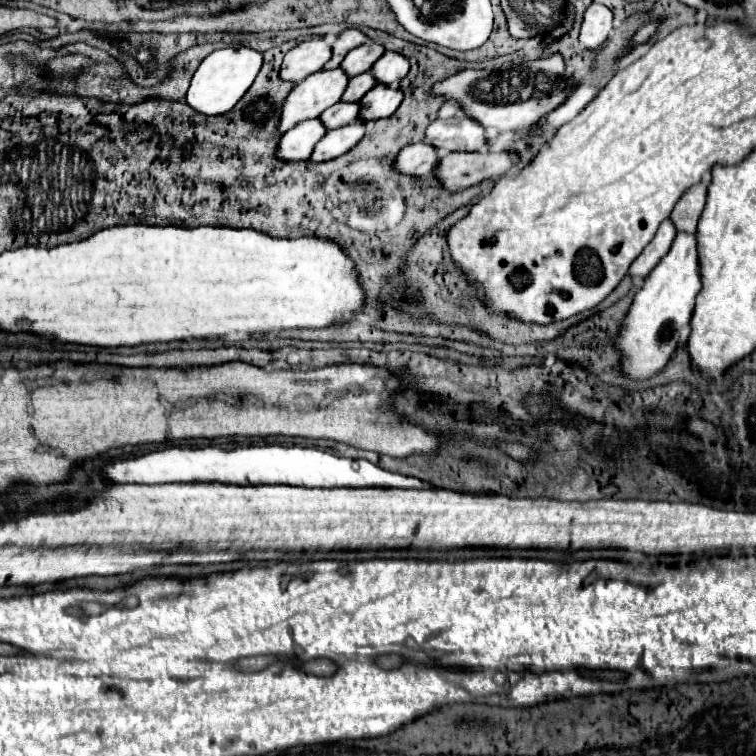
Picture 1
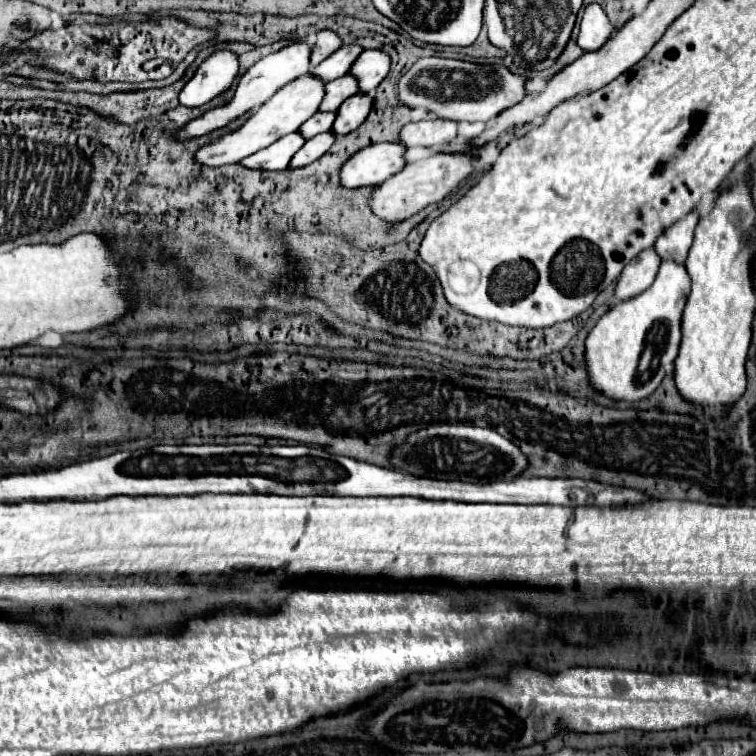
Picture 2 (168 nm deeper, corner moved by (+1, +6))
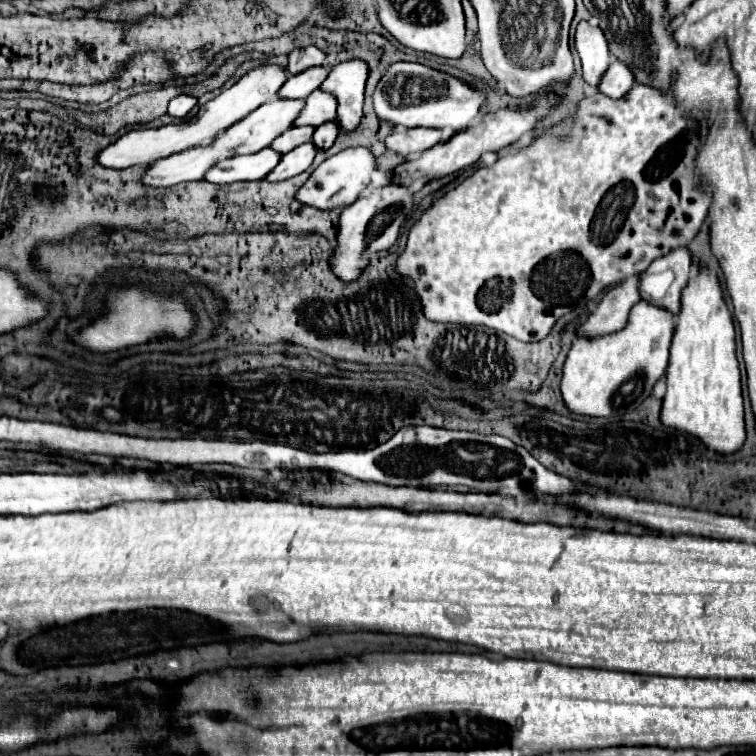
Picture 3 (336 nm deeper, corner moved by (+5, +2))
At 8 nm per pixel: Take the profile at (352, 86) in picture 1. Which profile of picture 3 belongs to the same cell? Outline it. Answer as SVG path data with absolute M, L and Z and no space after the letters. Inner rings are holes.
M316 89L314 93L310 93L310 97L304 99L302 113L298 113L298 117L294 119L294 127L300 125L318 127L322 123L334 121L334 117L336 117L336 99L330 93Z

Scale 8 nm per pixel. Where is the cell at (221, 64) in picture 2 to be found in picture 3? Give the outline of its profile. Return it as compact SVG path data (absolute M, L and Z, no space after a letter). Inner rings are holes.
M178 95L168 103L168 115L184 119L188 115L188 111L196 105L196 99L190 95Z

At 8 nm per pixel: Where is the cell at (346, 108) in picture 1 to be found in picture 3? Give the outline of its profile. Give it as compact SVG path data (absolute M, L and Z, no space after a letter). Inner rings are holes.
M292 127L292 129L288 129L286 133L278 135L278 137L270 143L270 147L272 147L276 153L284 155L284 153L288 153L288 151L294 149L294 147L312 141L312 133L314 133L314 127Z

